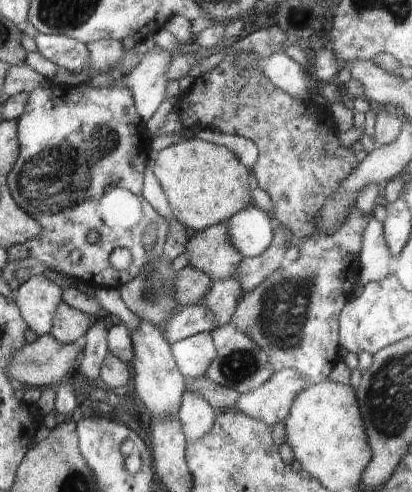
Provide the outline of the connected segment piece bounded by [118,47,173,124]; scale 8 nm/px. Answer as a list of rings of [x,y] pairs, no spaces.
[[[156,47],[154,50],[140,56],[140,63],[124,78],[118,80],[133,94],[138,116],[148,123],[154,112],[166,97],[166,72],[172,61],[172,54]]]

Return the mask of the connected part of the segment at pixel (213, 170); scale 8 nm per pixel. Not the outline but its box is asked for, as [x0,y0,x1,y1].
[153,138,253,233]

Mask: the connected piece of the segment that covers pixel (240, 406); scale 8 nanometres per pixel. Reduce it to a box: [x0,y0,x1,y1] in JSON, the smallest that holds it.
[234,370,308,427]

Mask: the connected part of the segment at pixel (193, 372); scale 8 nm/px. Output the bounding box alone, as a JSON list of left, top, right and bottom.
[170,332,216,382]

